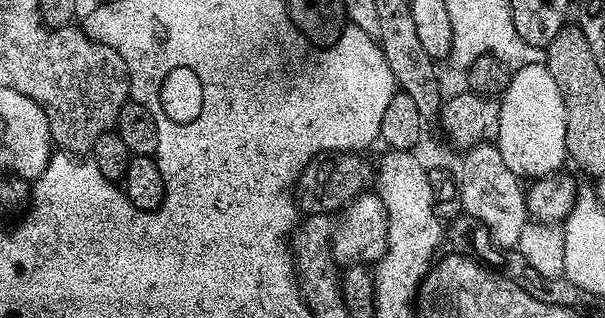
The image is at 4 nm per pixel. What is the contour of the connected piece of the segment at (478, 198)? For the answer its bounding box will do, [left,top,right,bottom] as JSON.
[457,144,529,250]

